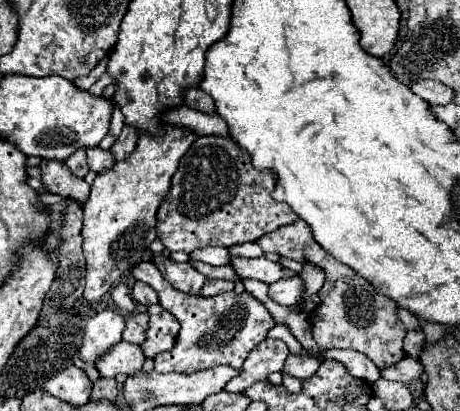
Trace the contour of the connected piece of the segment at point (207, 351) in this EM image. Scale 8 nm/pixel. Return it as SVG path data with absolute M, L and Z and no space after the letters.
M152 261L138 263L132 269L132 275L138 281L146 281L158 293L160 305L168 309L180 321L180 333L176 337L174 349L164 351L154 359L156 363L154 369L160 373L196 373L196 371L210 369L216 365L228 365L228 367L240 369L248 353L260 341L264 341L268 329L276 325L268 309L250 293L236 295L234 291L230 291L216 297L186 295L174 289L170 283L166 283L166 279L154 267Z

